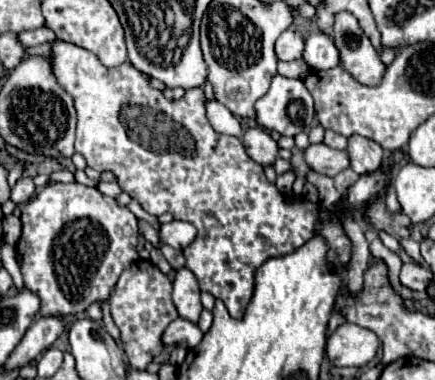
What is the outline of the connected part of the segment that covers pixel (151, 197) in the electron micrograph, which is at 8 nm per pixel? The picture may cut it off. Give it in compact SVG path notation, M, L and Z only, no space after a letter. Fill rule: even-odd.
M57 40L51 54L53 70L59 84L73 96L77 108L75 150L85 156L87 166L99 172L113 172L119 188L127 192L141 208L153 216L171 212L175 220L191 222L197 228L195 240L183 250L187 268L195 274L201 290L223 300L233 318L243 318L255 292L255 272L269 258L295 252L311 238L321 236L327 242L327 262L341 272L349 268L353 244L339 220L321 220L323 206L309 200L291 200L265 178L263 166L249 158L245 146L235 136L219 134L205 118L205 98L201 88L191 88L181 100L167 100L161 90L149 84L149 76L131 62L107 68L99 58L75 44Z

